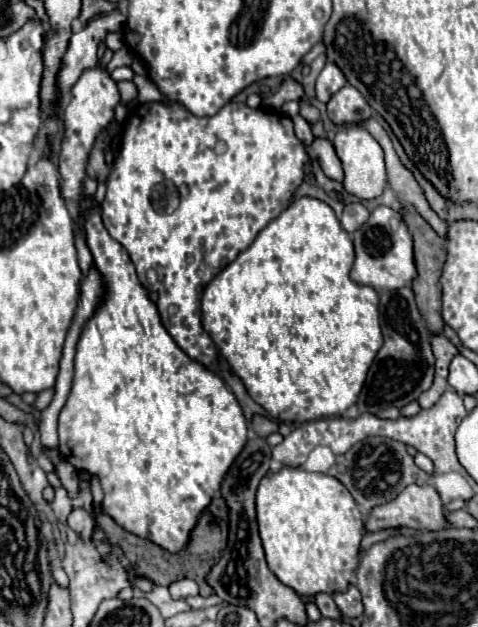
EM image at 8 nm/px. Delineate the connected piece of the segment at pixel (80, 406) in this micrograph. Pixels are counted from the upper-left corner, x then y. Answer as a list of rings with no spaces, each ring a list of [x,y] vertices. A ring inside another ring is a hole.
[[[93,204],[87,212],[87,220],[85,220],[85,236],[87,236],[87,244],[89,244],[89,250],[93,254],[93,262],[95,266],[99,268],[99,272],[103,272],[103,280],[107,280],[107,298],[105,302],[97,308],[95,316],[85,324],[83,328],[83,334],[79,338],[79,344],[77,344],[77,354],[75,354],[75,376],[73,376],[73,386],[71,386],[71,392],[69,392],[69,398],[59,414],[59,440],[60,450],[62,458],[69,460],[75,470],[79,472],[87,472],[91,476],[97,476],[103,488],[102,506],[103,512],[107,516],[111,516],[119,526],[123,526],[127,532],[135,534],[135,536],[141,536],[141,538],[147,538],[151,542],[155,542],[157,546],[165,548],[167,552],[171,554],[177,554],[177,552],[183,552],[191,540],[191,532],[201,516],[201,512],[211,504],[215,492],[219,492],[221,488],[221,482],[225,478],[225,474],[229,472],[231,464],[237,460],[239,452],[243,450],[243,446],[247,444],[247,420],[241,412],[241,406],[239,402],[235,400],[233,392],[227,390],[225,382],[213,374],[211,370],[203,368],[199,362],[191,360],[175,342],[173,338],[169,336],[169,332],[163,328],[161,324],[161,318],[159,318],[159,312],[157,312],[157,306],[149,300],[149,294],[147,290],[141,286],[137,274],[135,274],[135,266],[133,262],[129,260],[127,252],[123,250],[123,246],[119,242],[115,242],[109,232],[103,228],[101,224],[101,214],[97,210],[97,206]]]

